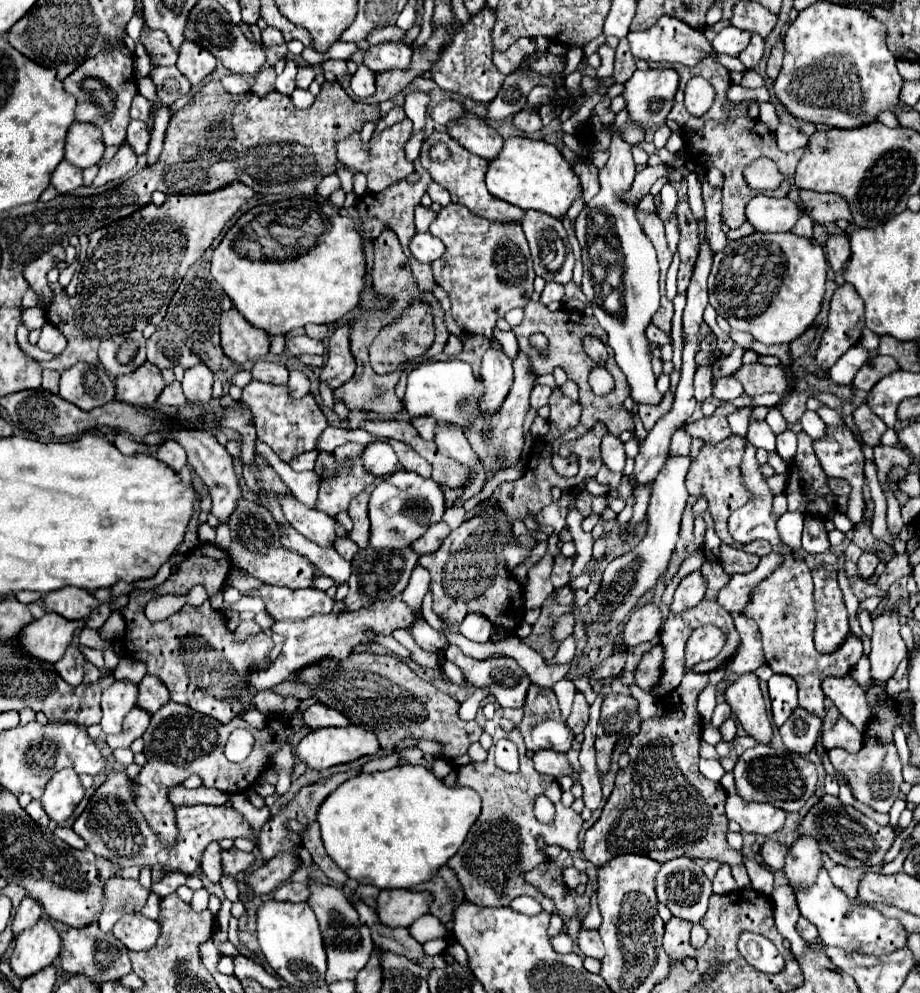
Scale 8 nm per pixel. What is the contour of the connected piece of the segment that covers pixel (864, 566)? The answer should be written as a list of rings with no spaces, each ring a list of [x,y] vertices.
[[[863,552],[863,554],[861,554],[861,558],[859,558],[859,562],[857,562],[859,576],[861,576],[861,578],[869,578],[869,576],[875,572],[875,568],[877,568],[877,564],[879,564],[879,562],[881,562],[881,560],[877,558],[877,554]]]

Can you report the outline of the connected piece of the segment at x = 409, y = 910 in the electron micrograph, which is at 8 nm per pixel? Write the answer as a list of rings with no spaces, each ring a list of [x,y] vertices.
[[[381,890],[377,898],[377,914],[385,924],[409,928],[419,916],[429,912],[433,904],[431,892],[413,892],[413,890]]]

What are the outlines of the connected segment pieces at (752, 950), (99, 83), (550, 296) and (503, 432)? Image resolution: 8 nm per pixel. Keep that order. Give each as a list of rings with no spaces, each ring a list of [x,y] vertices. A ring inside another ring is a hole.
[[[741,932],[737,942],[739,954],[759,972],[779,972],[783,970],[783,956],[771,940],[755,932]]]
[[[125,44],[121,50],[115,48],[111,56],[95,56],[95,60],[83,62],[73,74],[69,74],[63,80],[63,88],[67,94],[73,94],[77,98],[77,108],[75,108],[77,122],[89,122],[97,126],[103,134],[105,146],[125,144],[127,124],[131,122],[129,108],[137,92],[133,82],[133,56],[125,48]]]
[[[547,282],[545,284],[545,290],[541,292],[541,302],[543,304],[549,304],[553,300],[561,300],[563,298],[563,286],[561,284],[555,284],[555,282]]]
[[[519,352],[517,360],[513,362],[513,368],[515,368],[515,380],[513,380],[513,386],[511,386],[511,390],[509,390],[509,394],[507,394],[505,404],[501,406],[501,410],[489,422],[483,422],[480,418],[475,418],[473,426],[465,432],[469,443],[477,450],[479,458],[485,464],[485,476],[487,476],[487,480],[491,480],[495,474],[499,474],[499,472],[515,466],[519,462],[519,458],[521,458],[521,448],[523,448],[523,420],[525,420],[527,410],[529,410],[529,392],[535,386],[535,382],[537,382],[539,376],[531,370],[529,356],[525,352]],[[483,428],[489,430],[487,440],[484,440],[481,436]],[[499,454],[503,454],[501,460],[499,460]]]

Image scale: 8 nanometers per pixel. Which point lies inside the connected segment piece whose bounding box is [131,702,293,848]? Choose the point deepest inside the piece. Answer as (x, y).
(179, 742)

